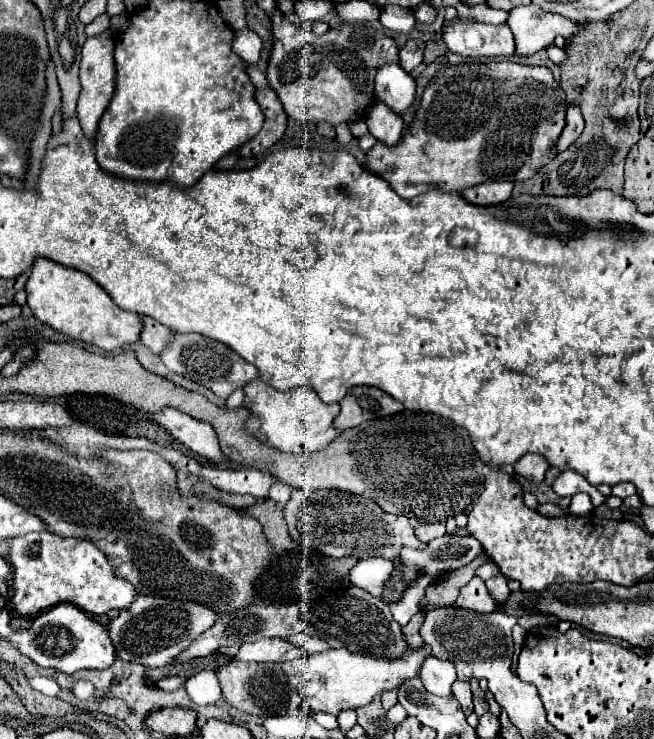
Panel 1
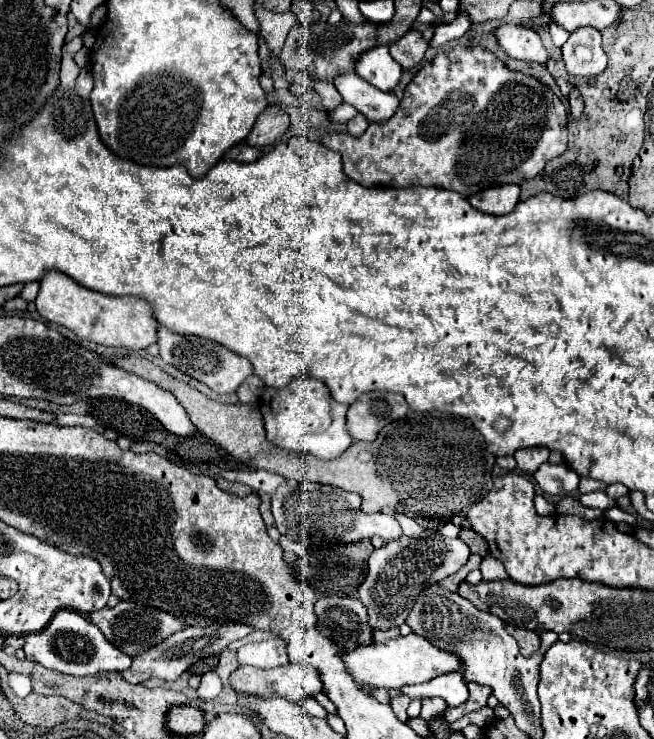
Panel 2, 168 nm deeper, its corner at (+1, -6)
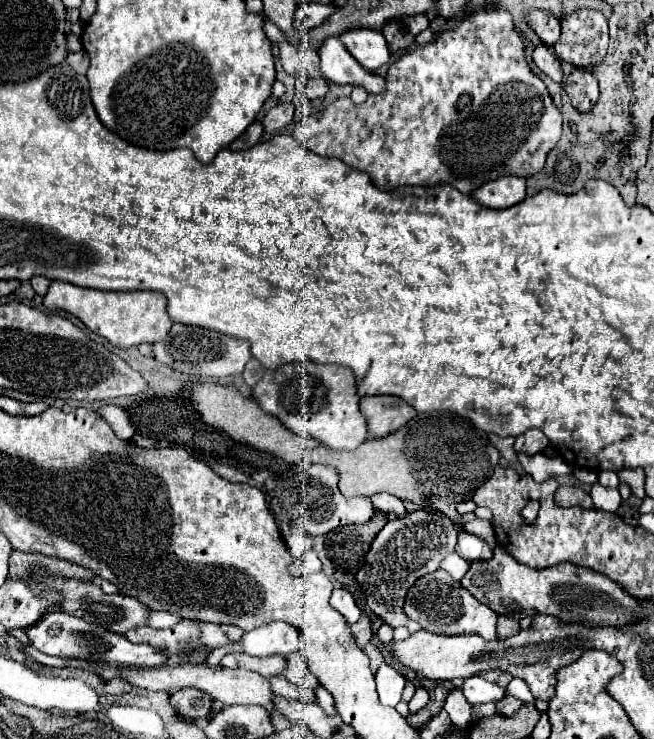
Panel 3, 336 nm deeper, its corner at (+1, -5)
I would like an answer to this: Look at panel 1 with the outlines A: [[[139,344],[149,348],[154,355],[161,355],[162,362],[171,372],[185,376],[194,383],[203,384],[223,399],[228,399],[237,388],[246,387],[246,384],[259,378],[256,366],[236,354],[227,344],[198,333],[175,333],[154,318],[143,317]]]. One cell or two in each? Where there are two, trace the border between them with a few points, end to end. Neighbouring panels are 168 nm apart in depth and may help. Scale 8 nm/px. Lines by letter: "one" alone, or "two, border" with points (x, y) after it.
A: two, border (175, 333), (161, 352), (161, 355)

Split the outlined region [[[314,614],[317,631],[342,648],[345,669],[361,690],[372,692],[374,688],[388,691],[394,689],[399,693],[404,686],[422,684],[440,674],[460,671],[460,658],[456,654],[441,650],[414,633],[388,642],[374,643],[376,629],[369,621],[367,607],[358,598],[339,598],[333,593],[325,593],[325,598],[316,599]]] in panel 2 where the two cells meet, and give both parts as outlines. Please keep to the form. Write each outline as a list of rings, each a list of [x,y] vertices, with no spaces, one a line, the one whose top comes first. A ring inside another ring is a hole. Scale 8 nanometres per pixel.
[[[325,593],[325,598],[316,599],[314,614],[317,631],[344,653],[374,643],[376,629],[369,621],[367,607],[358,598],[339,598]]]
[[[411,633],[407,636],[391,639],[384,643],[373,643],[342,653],[342,662],[348,670],[350,678],[361,690],[372,692],[374,688],[396,690],[399,693],[404,686],[429,682],[440,674],[460,671],[460,658],[449,651],[441,650],[432,642]]]

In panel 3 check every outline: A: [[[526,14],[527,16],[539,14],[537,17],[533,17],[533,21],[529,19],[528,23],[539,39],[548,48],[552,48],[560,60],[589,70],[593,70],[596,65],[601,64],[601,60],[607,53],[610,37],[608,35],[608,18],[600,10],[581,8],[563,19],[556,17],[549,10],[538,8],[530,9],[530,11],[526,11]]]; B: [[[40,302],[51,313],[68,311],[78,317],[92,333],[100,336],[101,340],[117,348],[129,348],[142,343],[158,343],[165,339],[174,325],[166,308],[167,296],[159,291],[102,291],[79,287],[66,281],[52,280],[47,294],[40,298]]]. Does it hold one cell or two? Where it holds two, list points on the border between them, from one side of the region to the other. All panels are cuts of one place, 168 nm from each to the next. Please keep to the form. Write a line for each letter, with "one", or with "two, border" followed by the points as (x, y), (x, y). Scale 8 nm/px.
A: two, border (560, 19), (560, 32), (552, 44), (553, 48)
B: one

